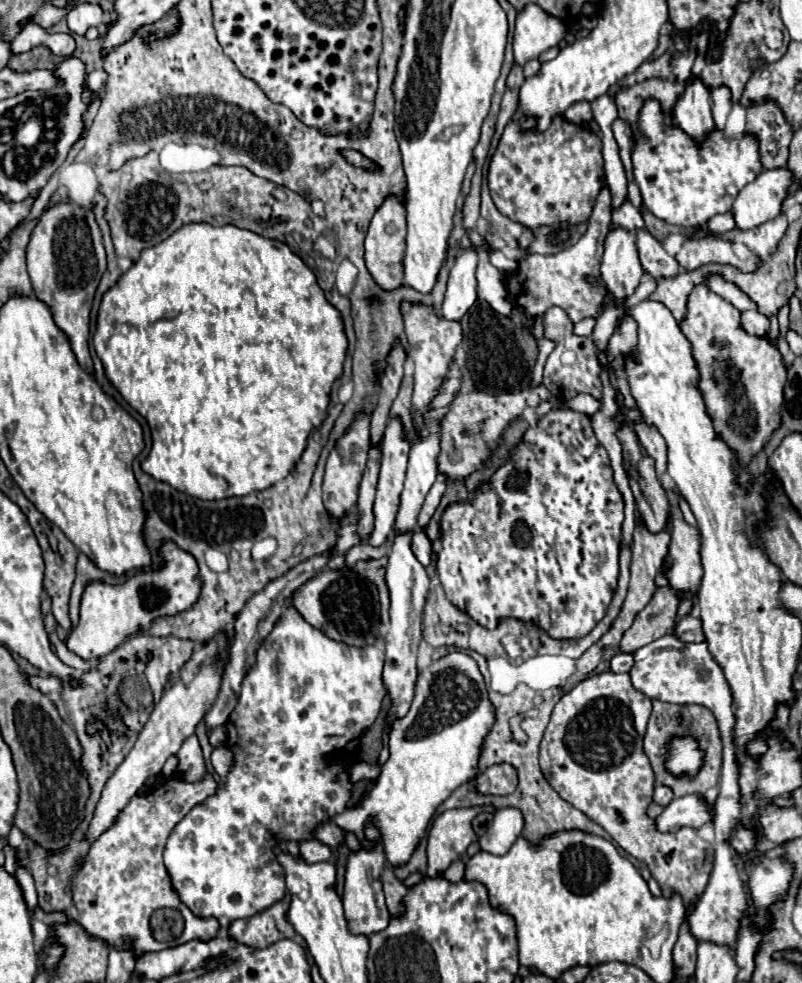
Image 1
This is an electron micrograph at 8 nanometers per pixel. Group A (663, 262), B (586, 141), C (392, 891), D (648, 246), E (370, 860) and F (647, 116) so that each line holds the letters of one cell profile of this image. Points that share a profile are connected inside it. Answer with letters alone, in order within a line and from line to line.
A D
B
C
E
F

